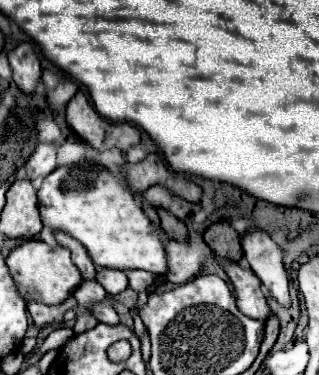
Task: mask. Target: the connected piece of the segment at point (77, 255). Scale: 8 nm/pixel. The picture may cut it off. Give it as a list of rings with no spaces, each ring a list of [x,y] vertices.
[[[56,232],[56,240],[58,240],[60,246],[64,246],[64,248],[70,250],[72,262],[74,262],[74,266],[80,270],[82,278],[84,278],[84,280],[94,280],[96,270],[94,270],[94,264],[92,264],[92,260],[90,260],[86,248],[84,248],[78,240],[72,240],[72,238],[70,238],[68,234],[64,234],[64,232]]]

